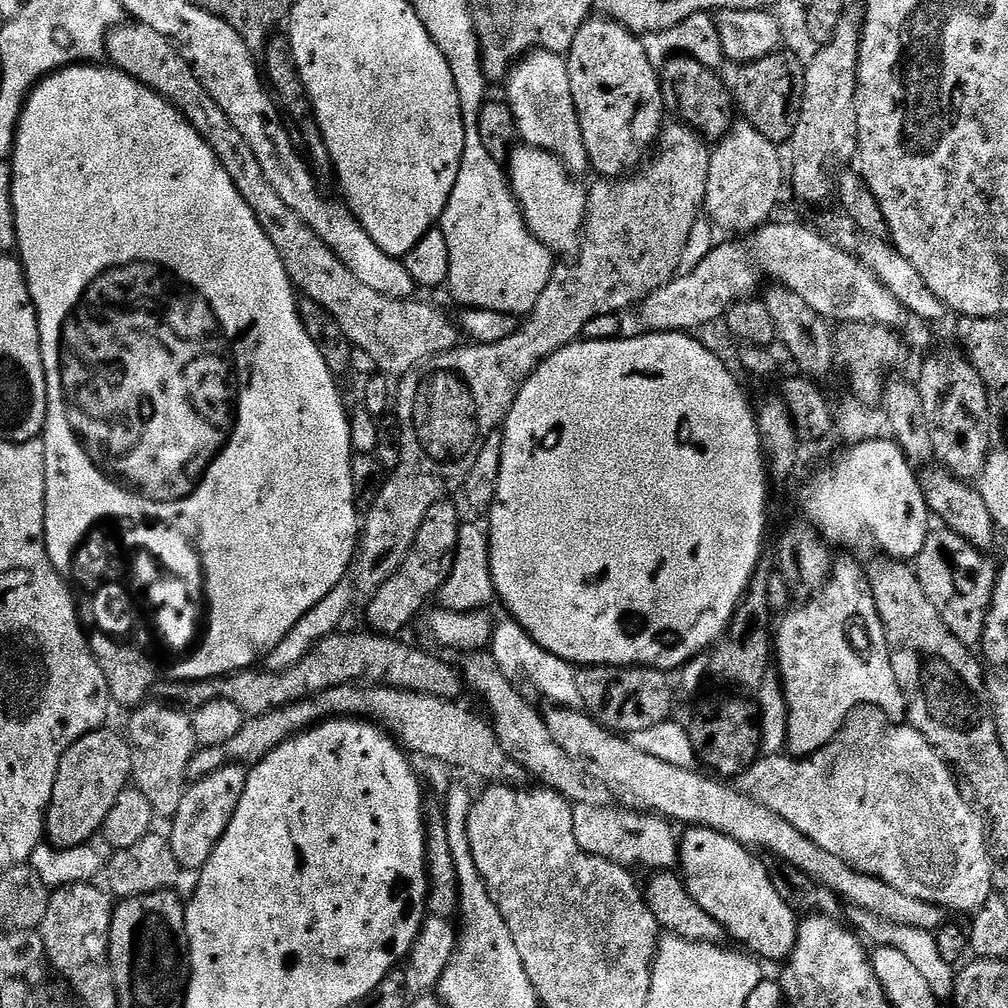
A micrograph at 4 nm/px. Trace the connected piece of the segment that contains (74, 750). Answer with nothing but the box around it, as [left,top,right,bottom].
[46,730,132,848]

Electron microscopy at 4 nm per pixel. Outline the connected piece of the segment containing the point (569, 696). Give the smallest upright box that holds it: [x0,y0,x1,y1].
[490,618,580,709]

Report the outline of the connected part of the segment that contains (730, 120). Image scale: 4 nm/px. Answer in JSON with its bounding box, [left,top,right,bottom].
[662,54,734,142]

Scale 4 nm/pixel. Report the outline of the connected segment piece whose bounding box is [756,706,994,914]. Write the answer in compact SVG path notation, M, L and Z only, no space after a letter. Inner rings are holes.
M864 706L840 729L840 733L834 740L825 748L819 748L817 752L813 752L812 755L803 758L793 758L788 754L765 755L756 762L760 765L760 796L764 796L762 806L766 806L774 814L778 814L786 822L793 824L806 838L822 846L822 850L847 860L858 871L894 886L894 890L902 890L902 894L910 894L910 898L937 904L949 913L976 914L994 896L994 852L990 847L990 828L985 817L977 811L973 801L967 795L964 797L960 793L960 788L956 785L957 777L948 761L937 752L935 746L922 733L917 732L907 723L897 722L884 712Z

